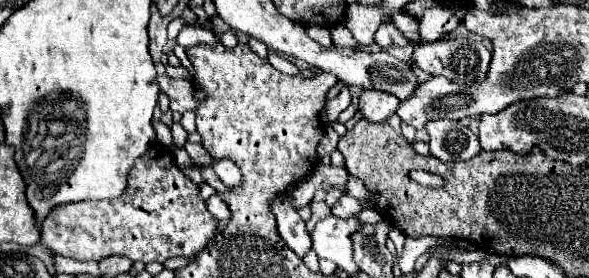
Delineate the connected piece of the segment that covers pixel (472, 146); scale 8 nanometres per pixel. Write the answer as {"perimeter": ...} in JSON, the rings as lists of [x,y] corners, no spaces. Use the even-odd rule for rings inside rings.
{"perimeter":[[[435,119],[427,121],[431,155],[441,161],[467,161],[481,149],[473,131],[461,121]]]}

